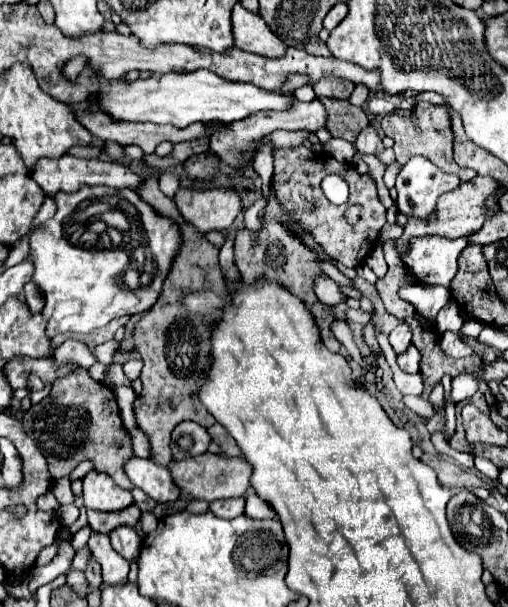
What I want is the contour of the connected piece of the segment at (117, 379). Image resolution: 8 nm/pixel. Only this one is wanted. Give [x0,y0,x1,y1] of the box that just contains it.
[107,364,131,387]

